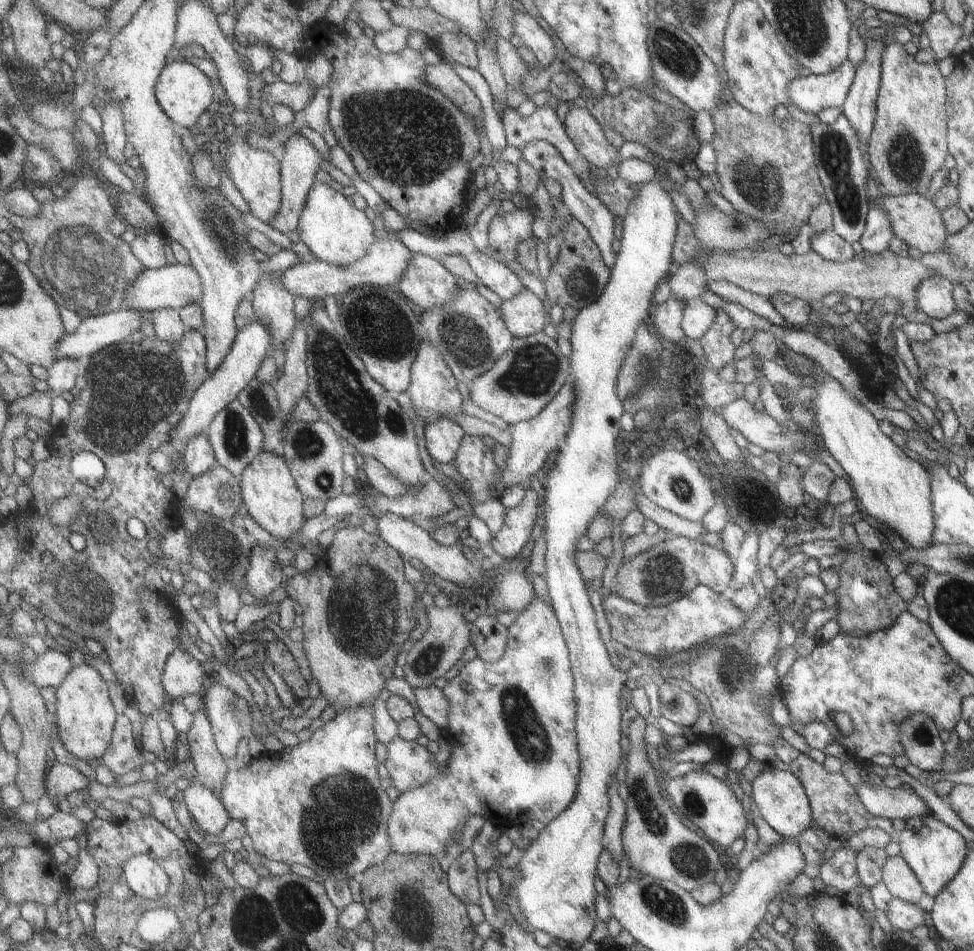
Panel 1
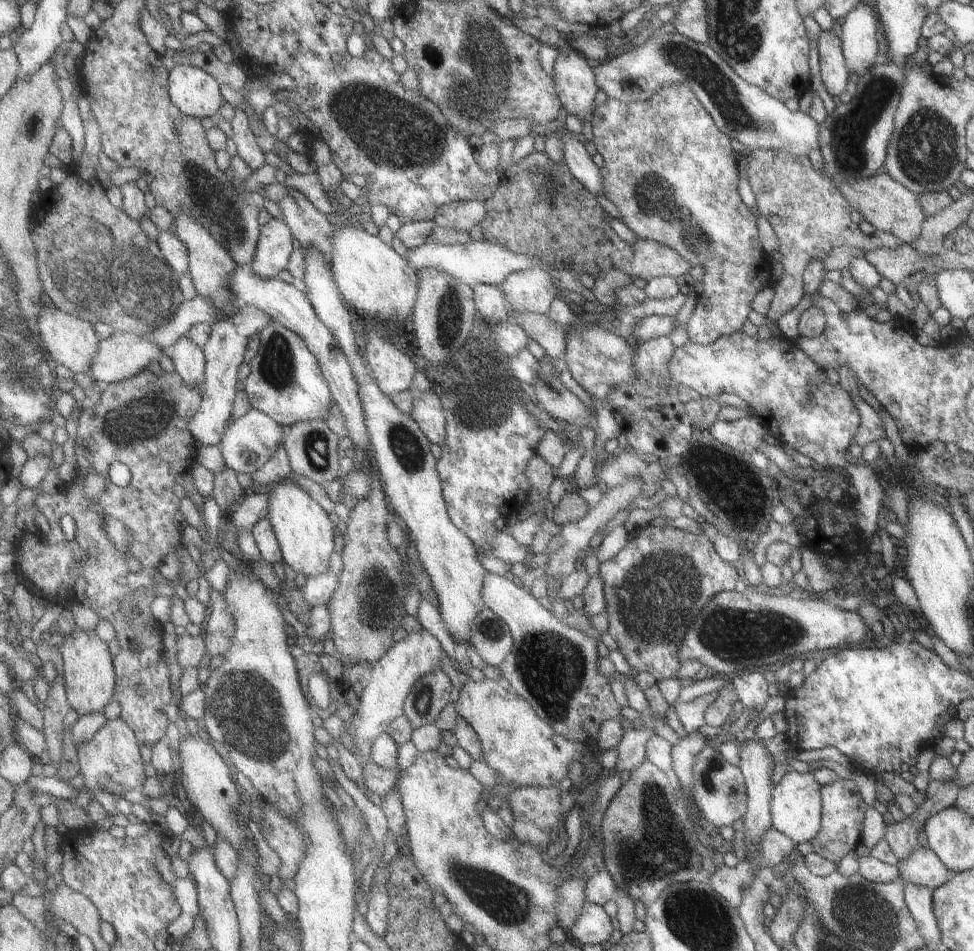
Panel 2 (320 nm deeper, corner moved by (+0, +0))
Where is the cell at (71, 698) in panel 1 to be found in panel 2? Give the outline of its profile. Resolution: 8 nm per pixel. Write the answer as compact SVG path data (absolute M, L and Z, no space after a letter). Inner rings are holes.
M77 627L59 647L63 658L68 701L81 716L102 711L114 699L118 681L114 669L114 657L111 656L107 643L97 636L94 629L86 631Z

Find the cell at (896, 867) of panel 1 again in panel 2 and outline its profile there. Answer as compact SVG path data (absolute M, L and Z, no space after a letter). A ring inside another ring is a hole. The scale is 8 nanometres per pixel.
M927 846L915 847L904 859L897 862L896 867L898 875L906 883L926 886L931 890L949 880L955 873Z

